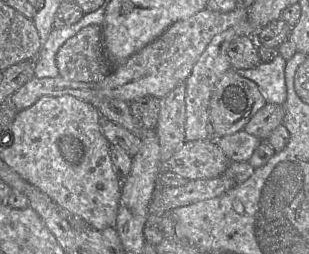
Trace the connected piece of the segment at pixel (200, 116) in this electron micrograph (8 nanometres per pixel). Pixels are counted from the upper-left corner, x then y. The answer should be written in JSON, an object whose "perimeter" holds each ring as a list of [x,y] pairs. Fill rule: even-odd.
{"perimeter":[[[248,21],[241,22],[213,37],[204,52],[195,63],[189,77],[185,81],[185,139],[186,141],[216,140],[209,119],[209,105],[212,92],[222,77],[231,68],[227,50],[229,44],[240,36],[253,36],[259,29],[254,29]]]}

